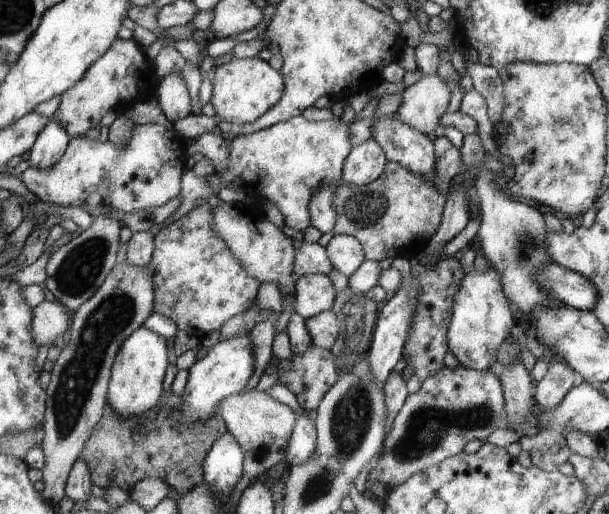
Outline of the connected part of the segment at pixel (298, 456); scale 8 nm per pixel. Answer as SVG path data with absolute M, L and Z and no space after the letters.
M297 415L296 428L289 440L288 456L285 462L289 467L306 462L315 451L317 430L315 423L306 416Z

